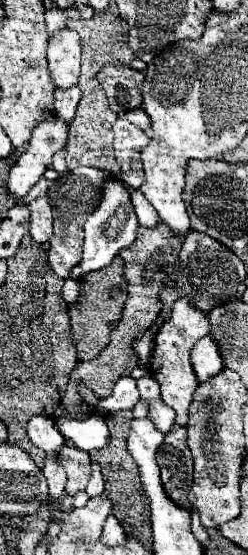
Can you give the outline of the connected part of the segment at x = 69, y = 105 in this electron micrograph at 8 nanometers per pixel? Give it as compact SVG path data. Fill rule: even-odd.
M79 87L55 89L55 113L57 113L57 117L65 119L65 123L71 123L79 99L81 99Z

